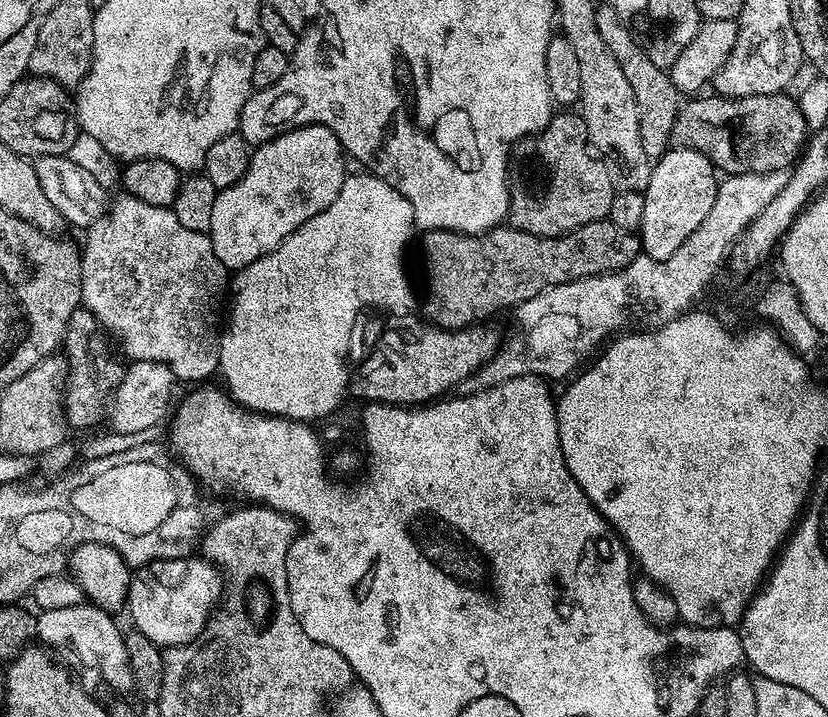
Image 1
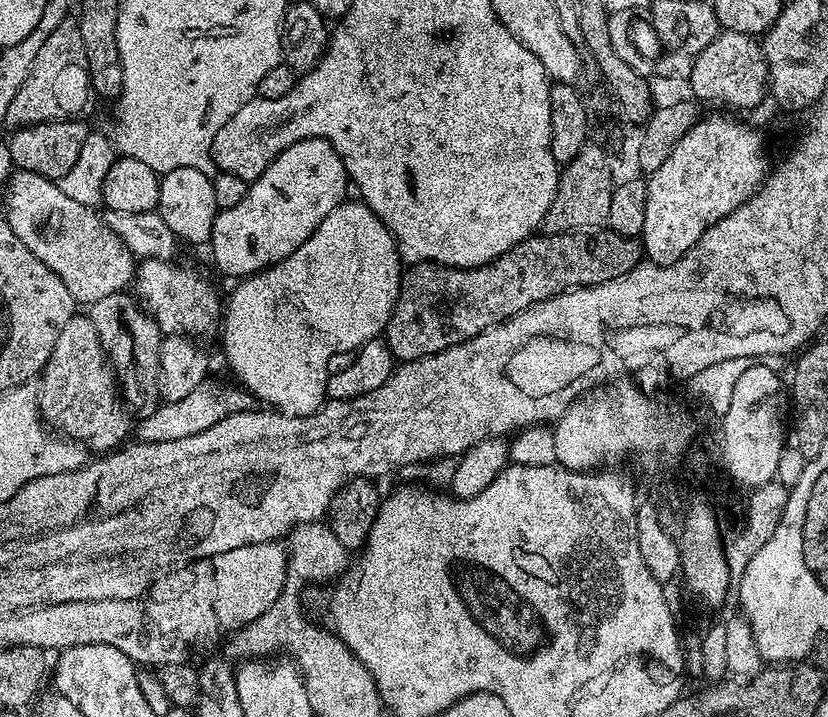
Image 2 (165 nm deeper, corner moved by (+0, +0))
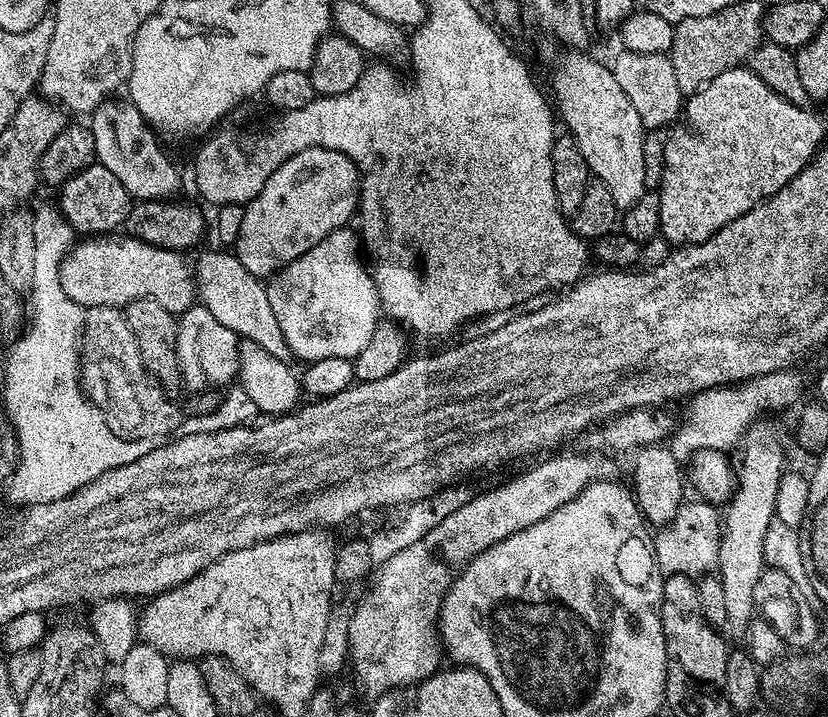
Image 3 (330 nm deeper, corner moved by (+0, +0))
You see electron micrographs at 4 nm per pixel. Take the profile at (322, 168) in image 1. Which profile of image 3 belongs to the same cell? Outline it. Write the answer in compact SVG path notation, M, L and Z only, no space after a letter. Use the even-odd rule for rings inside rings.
M304 148L302 154L294 154L266 178L266 186L246 205L234 255L250 274L271 277L357 215L360 178L354 162L332 148Z

